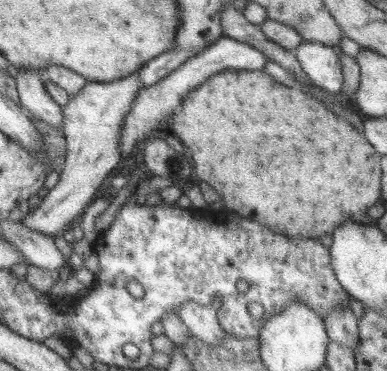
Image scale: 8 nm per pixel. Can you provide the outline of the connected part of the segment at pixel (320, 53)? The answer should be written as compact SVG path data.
M304 41L294 49L302 70L315 86L339 94L343 89L343 72L340 57L331 46Z

